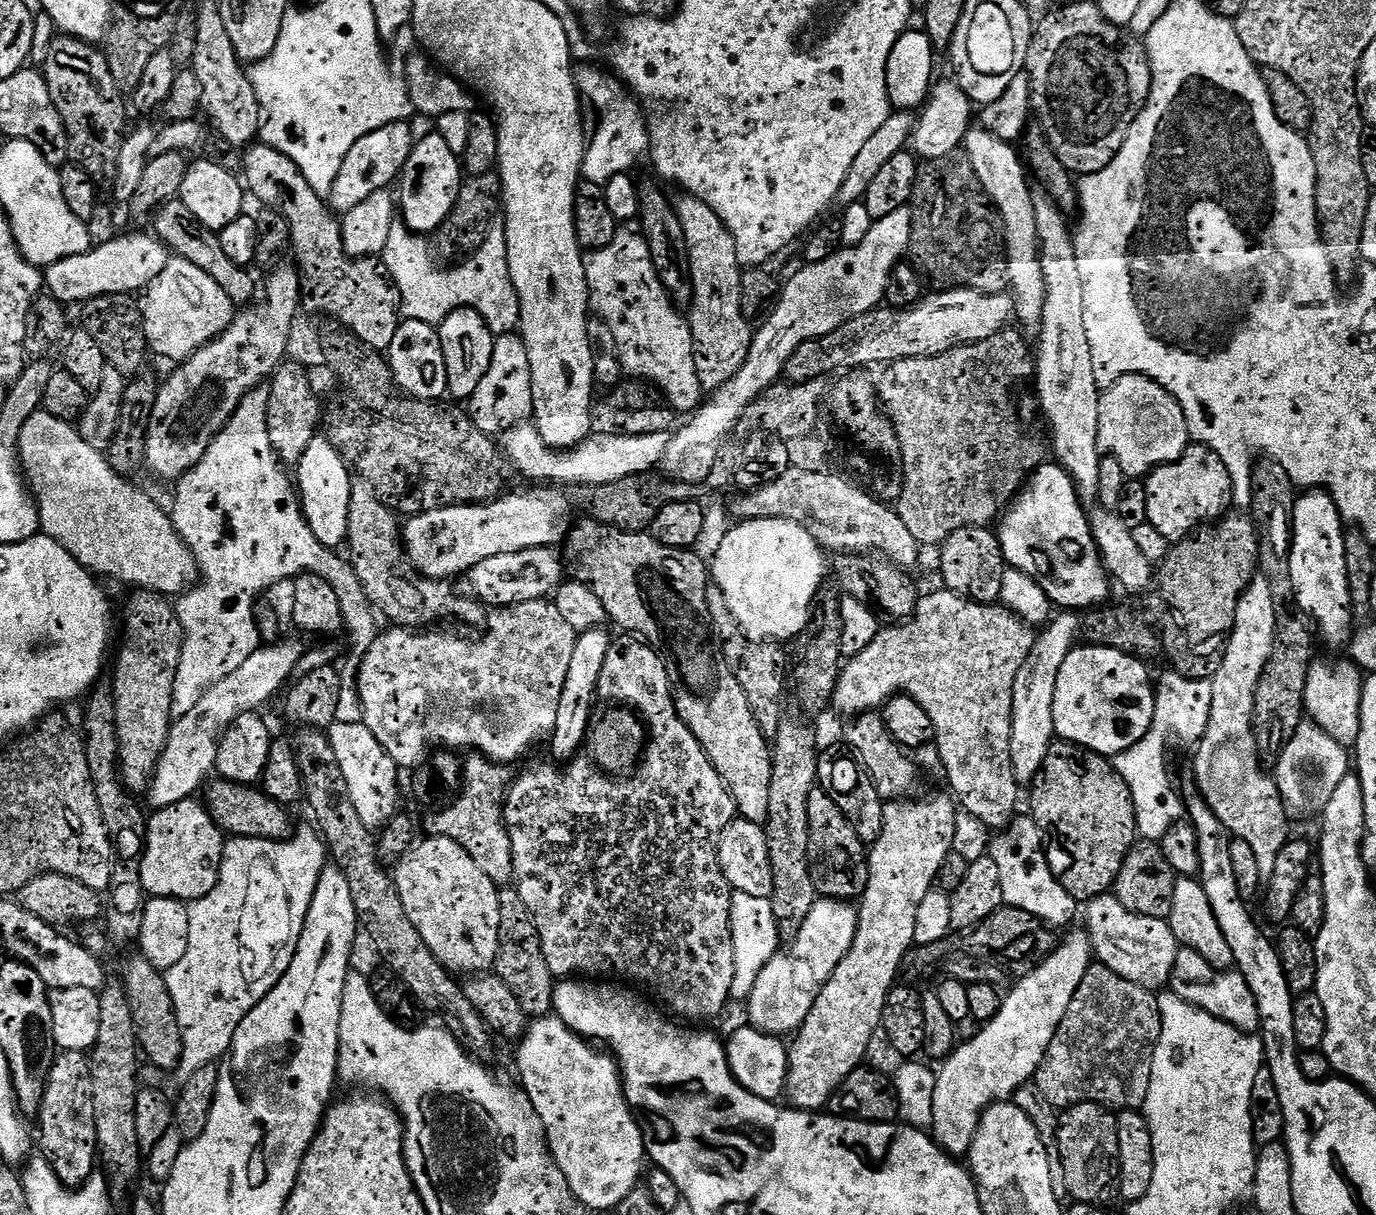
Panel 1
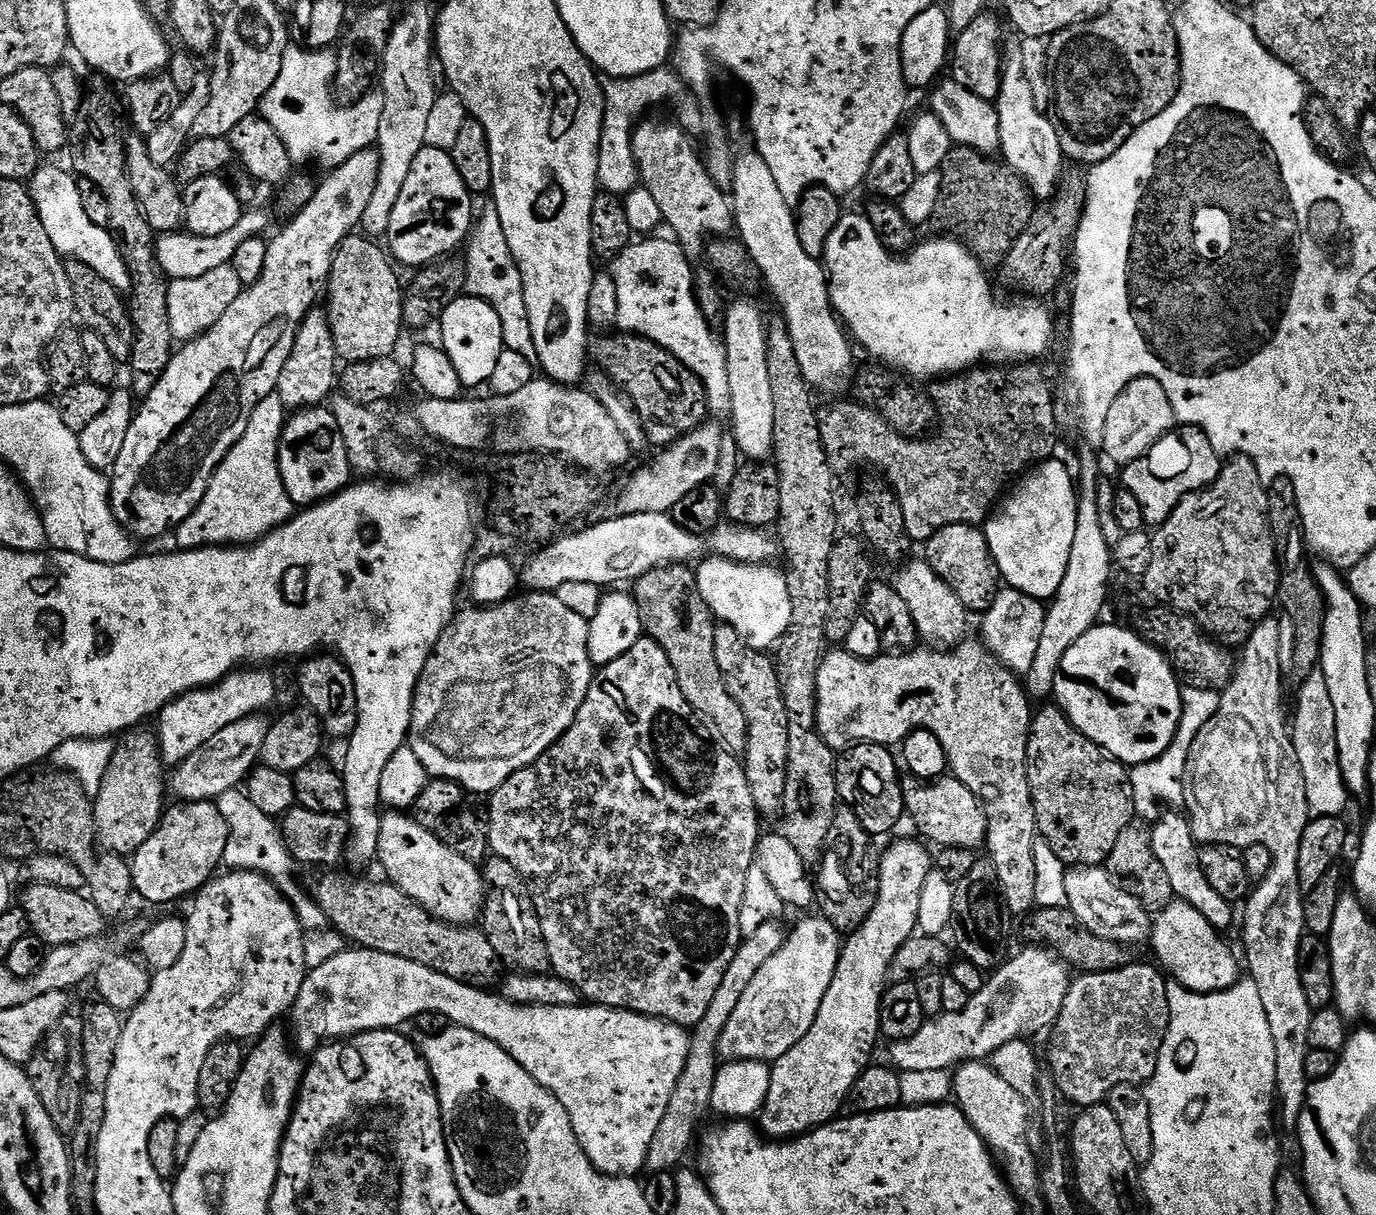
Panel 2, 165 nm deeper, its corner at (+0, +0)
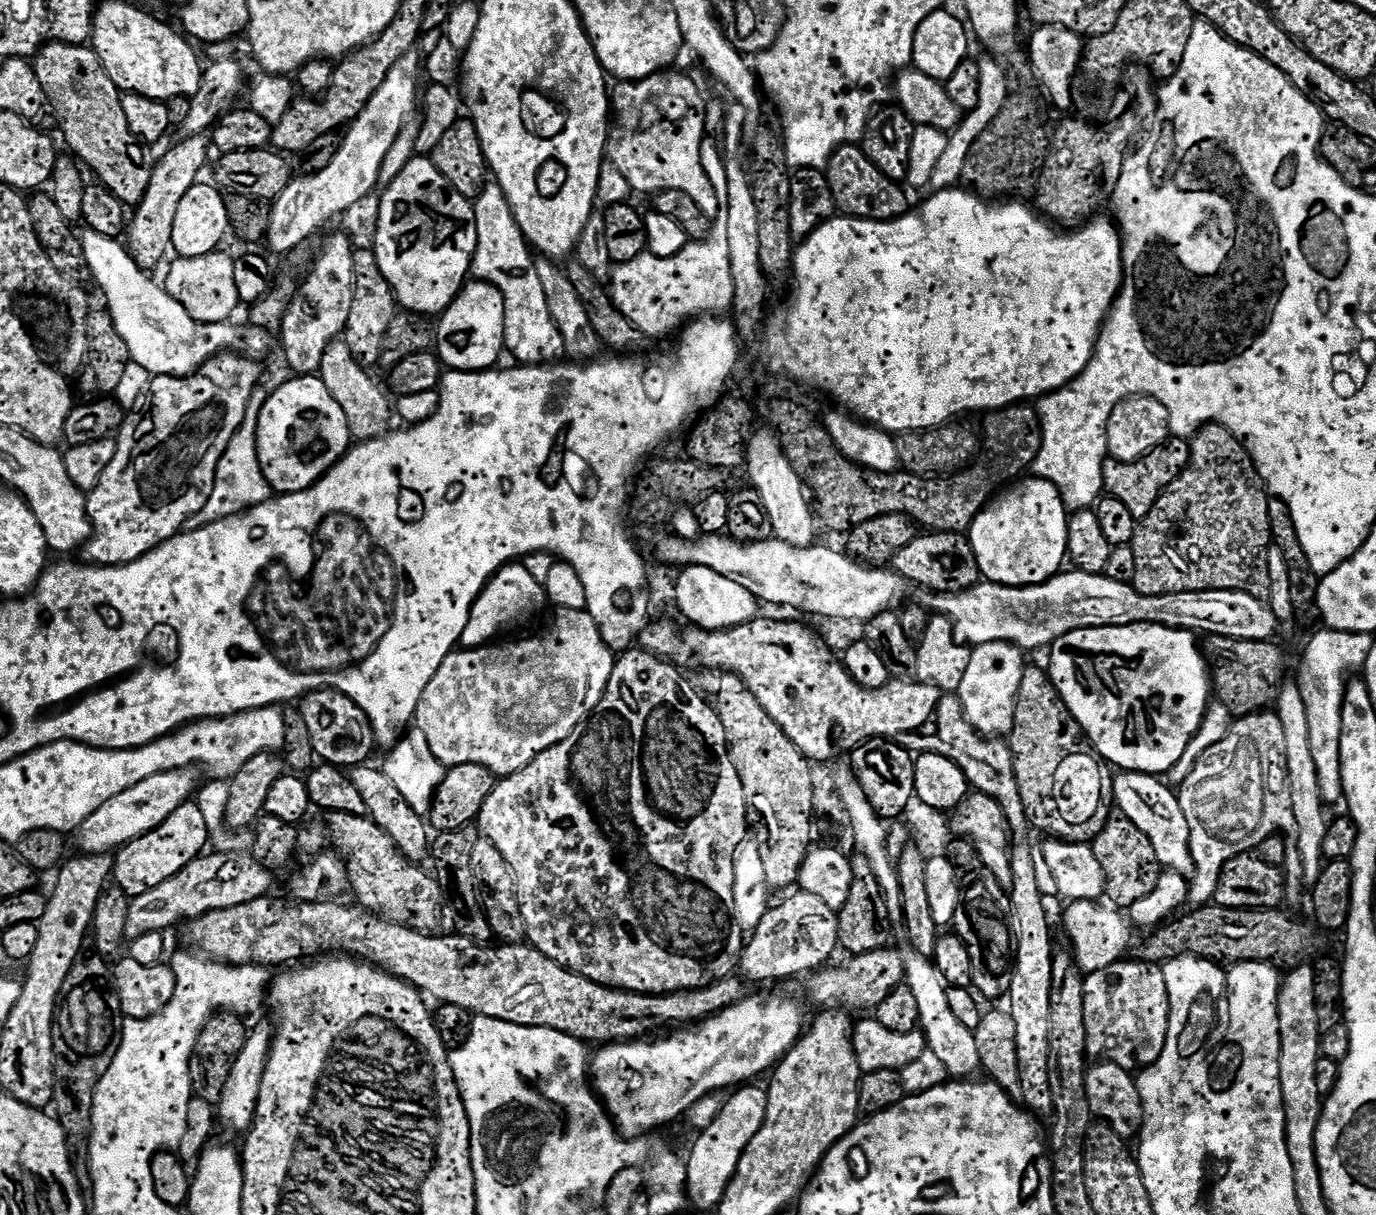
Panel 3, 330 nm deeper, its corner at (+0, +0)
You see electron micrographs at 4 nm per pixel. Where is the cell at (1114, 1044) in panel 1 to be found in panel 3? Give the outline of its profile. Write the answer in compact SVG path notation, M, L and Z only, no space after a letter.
M1125 958L1118 964L1106 966L1106 970L1089 972L1084 977L1084 997L1089 1057L1129 1070L1156 1065L1166 1046L1170 1015L1166 978L1161 965Z

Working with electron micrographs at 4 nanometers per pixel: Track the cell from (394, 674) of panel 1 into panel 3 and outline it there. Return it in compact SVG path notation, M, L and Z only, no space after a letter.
M561 608L555 613L552 625L545 632L540 632L537 636L528 636L525 640L512 640L509 644L500 644L504 642L493 642L486 644L482 648L465 648L452 652L442 662L438 668L438 674L430 680L430 686L422 692L422 698L418 702L418 710L414 717L415 731L422 733L434 758L445 766L462 766L463 764L473 764L474 766L486 766L486 770L496 773L497 777L503 778L512 776L515 772L521 772L538 754L553 748L555 744L560 744L573 730L580 724L583 724L593 712L596 711L598 702L602 702L602 694L610 682L610 674L614 674L614 666L617 657L611 648L606 646L606 642L600 633L600 624L594 622L592 613L587 610L570 610Z

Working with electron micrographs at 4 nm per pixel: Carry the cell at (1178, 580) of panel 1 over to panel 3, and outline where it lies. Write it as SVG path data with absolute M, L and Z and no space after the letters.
M1206 424L1195 436L1191 437L1190 447L1192 457L1188 460L1188 466L1180 473L1179 478L1161 492L1160 497L1154 502L1144 519L1136 526L1136 537L1132 539L1130 547L1134 550L1134 578L1132 583L1142 594L1174 594L1175 592L1189 592L1190 590L1234 590L1245 592L1259 600L1268 600L1270 590L1270 578L1268 577L1268 549L1273 547L1272 531L1270 530L1270 514L1268 513L1268 501L1270 493L1263 480L1260 479L1260 471L1248 449L1244 447L1243 440L1233 434L1229 428L1223 428L1221 424Z

